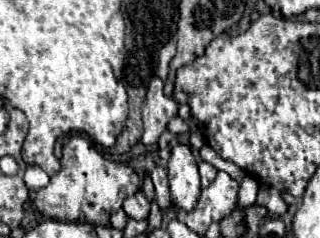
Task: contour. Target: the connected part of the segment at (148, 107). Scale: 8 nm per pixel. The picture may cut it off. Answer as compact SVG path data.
M153 78L147 88L143 106L143 144L155 144L159 134L167 128L167 122L177 116L177 102L163 94L163 82Z

